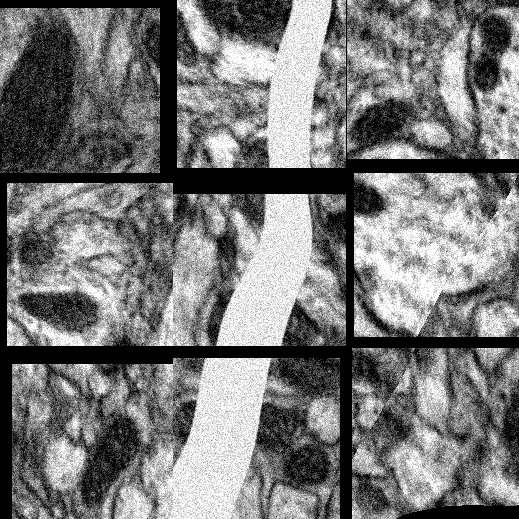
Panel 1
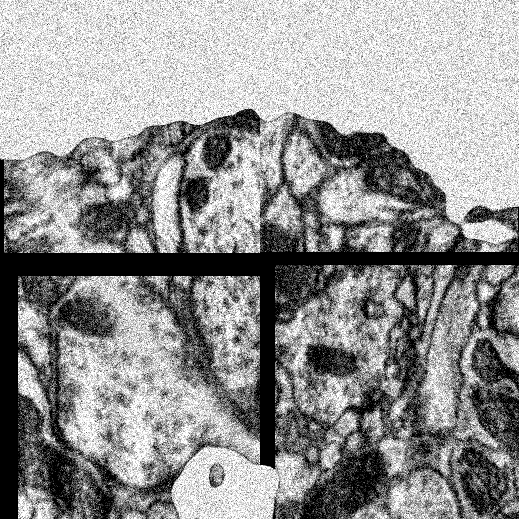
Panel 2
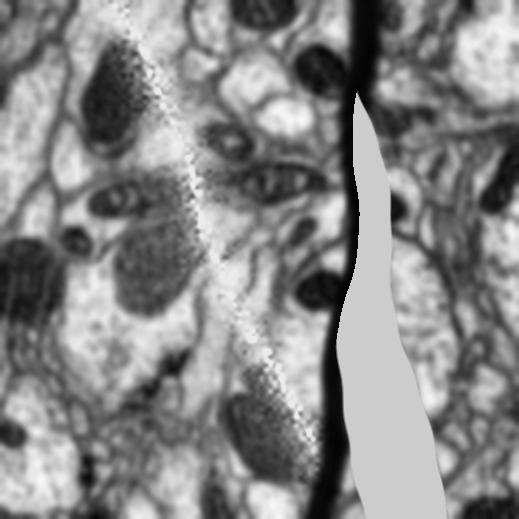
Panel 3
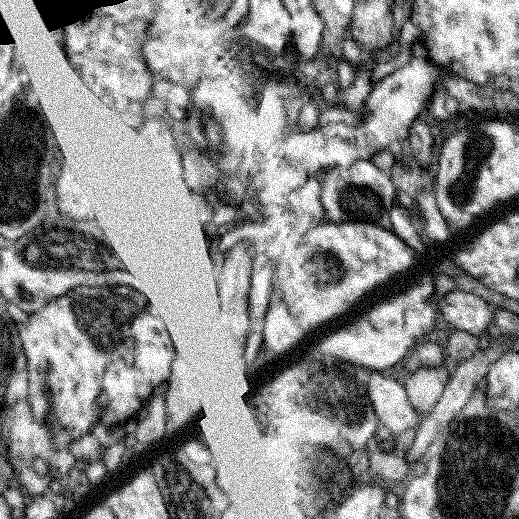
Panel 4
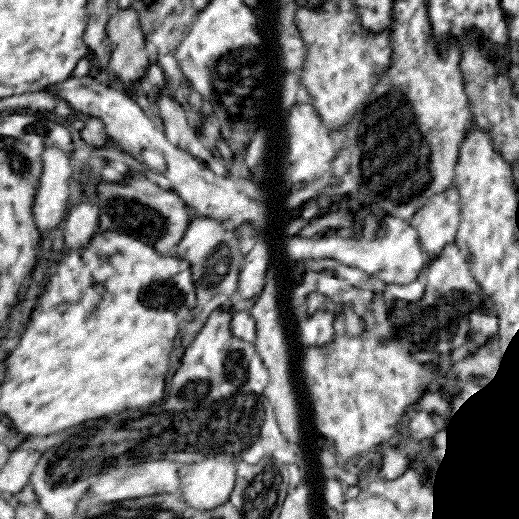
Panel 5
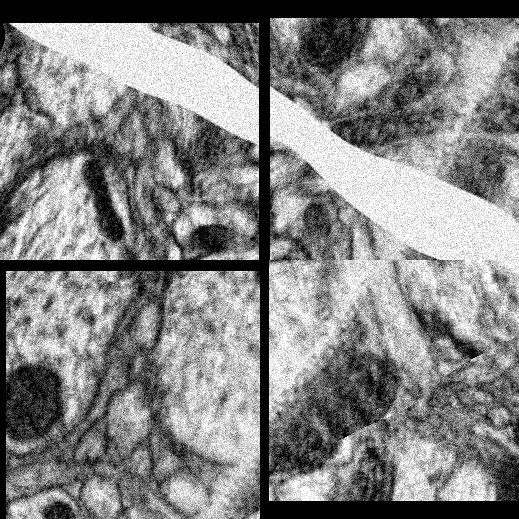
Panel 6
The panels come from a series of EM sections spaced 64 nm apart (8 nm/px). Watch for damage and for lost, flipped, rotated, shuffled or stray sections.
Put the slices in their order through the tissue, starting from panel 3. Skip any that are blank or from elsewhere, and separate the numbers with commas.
3, 6, 4, 5, 2, 1

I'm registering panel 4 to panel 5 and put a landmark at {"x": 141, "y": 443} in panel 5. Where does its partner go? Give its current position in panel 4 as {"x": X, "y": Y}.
{"x": 311, "y": 391}

